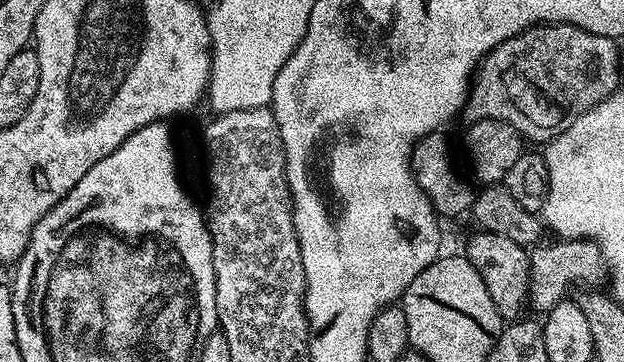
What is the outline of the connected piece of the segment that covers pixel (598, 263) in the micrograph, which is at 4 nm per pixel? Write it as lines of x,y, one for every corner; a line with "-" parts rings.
552,239
538,243
529,249
529,296
541,308
548,311
556,307
566,296
572,285
577,287
597,287
607,277
605,257
594,241
571,241
568,239

